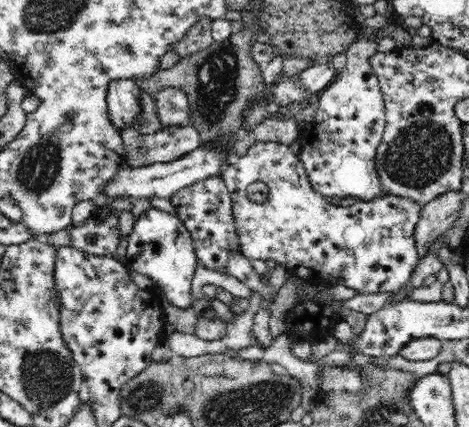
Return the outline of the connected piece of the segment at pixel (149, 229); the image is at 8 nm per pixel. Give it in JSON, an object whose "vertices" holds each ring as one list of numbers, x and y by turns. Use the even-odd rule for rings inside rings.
{"vertices":[[155,207,139,214,128,236,128,251,123,262,128,268,150,278,154,286,162,288,163,297,173,306,183,310,192,308,194,299,191,294,191,281,199,263,192,236,178,215]]}

